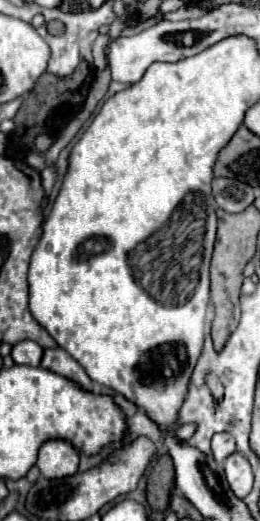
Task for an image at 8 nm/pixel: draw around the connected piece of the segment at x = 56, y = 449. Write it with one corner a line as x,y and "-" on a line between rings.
46,440
40,446
36,466
44,478
64,478
78,470
79,458
78,450
70,442

